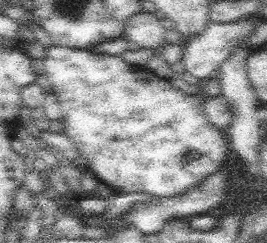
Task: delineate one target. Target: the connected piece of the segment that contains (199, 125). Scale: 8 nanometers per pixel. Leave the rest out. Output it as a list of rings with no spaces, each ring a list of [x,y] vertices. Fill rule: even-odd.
[[[53,45],[45,53],[42,62],[41,72],[46,74],[46,77],[51,81],[51,93],[56,95],[61,106],[62,115],[59,121],[62,122],[63,133],[72,140],[77,153],[83,159],[86,159],[88,173],[94,176],[99,183],[114,187],[114,191],[122,191],[122,193],[147,193],[158,198],[174,198],[200,186],[200,183],[206,181],[210,175],[216,174],[227,164],[228,155],[230,155],[228,132],[227,130],[218,129],[212,124],[212,121],[208,122],[204,112],[205,98],[201,93],[195,95],[186,94],[179,88],[174,87],[168,78],[159,76],[146,66],[130,65],[122,56],[108,55],[108,53],[102,53],[96,49],[78,49]]]

